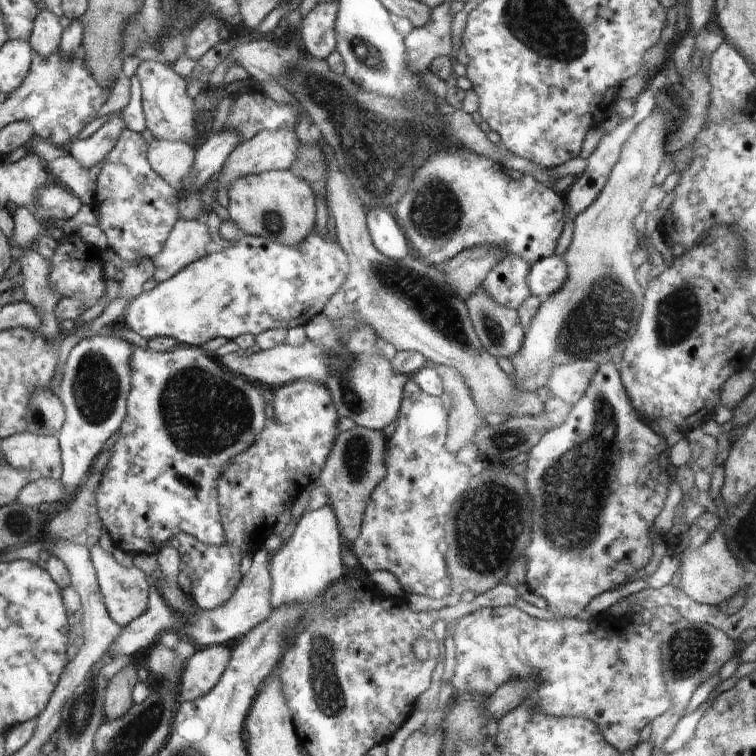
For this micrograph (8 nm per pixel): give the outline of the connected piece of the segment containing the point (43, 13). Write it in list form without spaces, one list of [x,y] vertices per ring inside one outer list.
[[[40,6],[29,38],[37,56],[46,60],[56,53],[59,50],[62,33],[63,28],[58,22],[58,16]]]

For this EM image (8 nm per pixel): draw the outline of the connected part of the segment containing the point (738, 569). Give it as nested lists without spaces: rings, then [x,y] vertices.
[[[720,526],[712,536],[708,538],[708,544],[696,548],[696,550],[688,550],[688,555],[682,564],[682,588],[684,592],[694,598],[694,600],[706,600],[706,604],[718,606],[726,600],[730,600],[732,596],[738,594],[738,590],[743,590],[742,574],[744,568],[738,564],[738,560],[730,554],[730,550],[726,548],[726,540],[724,540],[724,526]]]

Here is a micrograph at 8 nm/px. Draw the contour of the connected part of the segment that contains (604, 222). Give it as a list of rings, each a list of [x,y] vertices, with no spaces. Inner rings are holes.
[[[654,112],[647,116],[628,137],[621,148],[617,163],[608,175],[604,188],[596,197],[596,200],[584,212],[577,214],[573,226],[573,237],[563,259],[567,264],[567,279],[554,294],[542,300],[538,310],[534,313],[529,327],[525,330],[522,346],[518,352],[510,357],[514,368],[514,374],[510,378],[522,391],[536,392],[538,388],[546,388],[550,373],[560,366],[574,362],[576,358],[594,358],[598,360],[600,350],[604,354],[604,362],[620,362],[620,356],[630,342],[630,338],[636,332],[639,318],[641,317],[641,302],[643,292],[634,278],[634,265],[632,265],[632,252],[638,244],[643,244],[642,238],[636,227],[634,218],[640,214],[644,200],[648,198],[650,188],[655,185],[654,176],[660,168],[660,164],[666,161],[665,152],[667,136],[667,124],[664,116],[654,116]],[[600,342],[606,342],[606,348],[600,348]]]

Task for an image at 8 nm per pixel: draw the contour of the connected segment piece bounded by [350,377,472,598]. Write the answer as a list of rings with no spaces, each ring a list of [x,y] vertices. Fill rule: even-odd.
[[[411,378],[407,380],[396,417],[396,428],[387,440],[385,454],[386,476],[376,486],[367,502],[361,531],[350,546],[359,563],[368,573],[390,571],[400,584],[405,598],[409,593],[424,594],[430,598],[442,598],[451,590],[444,557],[439,553],[436,542],[445,538],[447,521],[453,502],[468,488],[472,474],[467,464],[461,463],[457,455],[446,447],[448,411],[440,397],[427,395]]]

